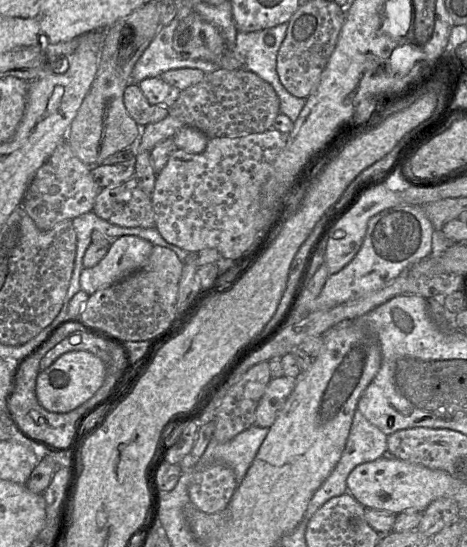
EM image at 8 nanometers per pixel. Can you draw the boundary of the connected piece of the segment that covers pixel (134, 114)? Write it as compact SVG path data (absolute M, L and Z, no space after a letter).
M131 83L123 97L128 114L140 127L157 123L170 115L169 108L150 104L138 83Z

